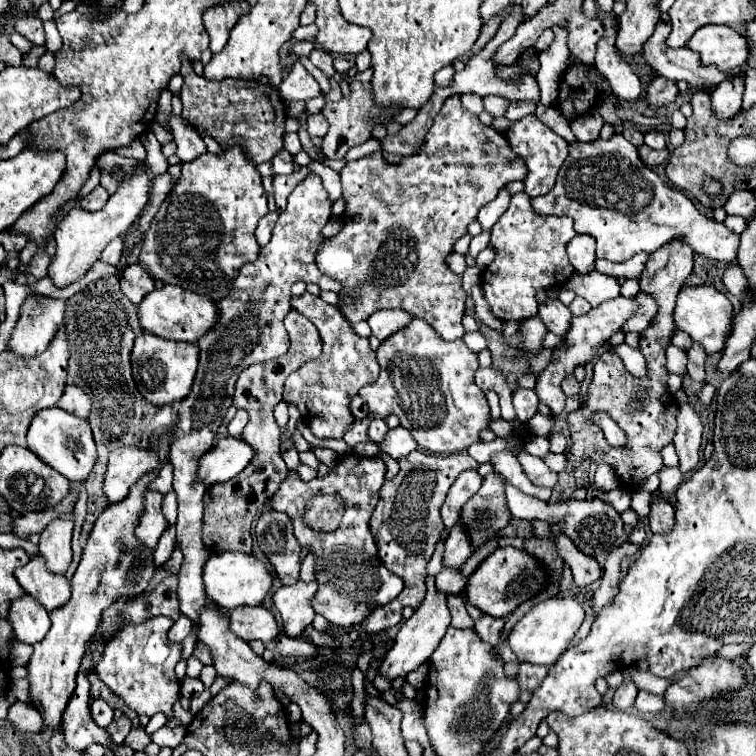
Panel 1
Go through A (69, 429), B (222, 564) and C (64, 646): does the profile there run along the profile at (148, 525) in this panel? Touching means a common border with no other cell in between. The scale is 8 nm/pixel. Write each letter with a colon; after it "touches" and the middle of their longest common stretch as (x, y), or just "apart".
A: apart
B: apart
C: touches (136, 525)

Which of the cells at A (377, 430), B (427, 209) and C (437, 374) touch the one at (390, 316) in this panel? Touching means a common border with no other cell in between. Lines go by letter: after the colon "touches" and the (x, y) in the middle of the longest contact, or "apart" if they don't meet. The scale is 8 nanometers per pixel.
A: apart
B: touches (391, 308)
C: touches (397, 330)

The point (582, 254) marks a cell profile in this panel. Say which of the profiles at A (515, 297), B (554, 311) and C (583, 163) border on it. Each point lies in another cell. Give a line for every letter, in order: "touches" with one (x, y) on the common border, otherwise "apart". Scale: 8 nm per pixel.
A: touches (567, 254)
B: apart
C: touches (593, 241)

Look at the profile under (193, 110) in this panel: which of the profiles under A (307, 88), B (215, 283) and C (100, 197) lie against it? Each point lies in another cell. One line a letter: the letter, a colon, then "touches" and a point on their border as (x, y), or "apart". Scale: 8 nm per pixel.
A: touches (280, 95)
B: touches (244, 150)
C: apart

